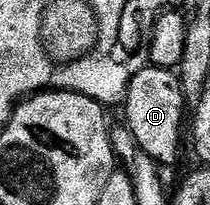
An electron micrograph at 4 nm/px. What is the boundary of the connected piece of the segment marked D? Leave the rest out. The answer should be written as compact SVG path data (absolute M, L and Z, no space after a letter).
M147 67L130 80L126 88L124 106L130 134L136 143L153 159L163 166L170 165L178 155L178 143L184 137L184 117L182 121L182 101L184 94L177 72L169 69Z

